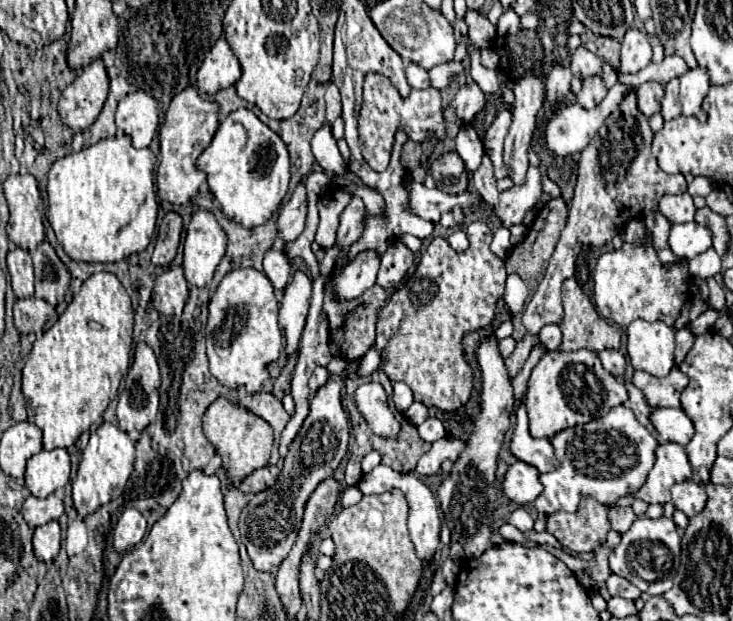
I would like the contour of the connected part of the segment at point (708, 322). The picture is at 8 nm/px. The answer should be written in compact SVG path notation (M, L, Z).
M707 309L705 313L702 313L699 317L689 322L689 328L697 336L712 328L717 319L712 318L712 310Z

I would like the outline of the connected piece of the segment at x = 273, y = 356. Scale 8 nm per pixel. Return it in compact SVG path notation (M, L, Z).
M253 267L227 273L209 301L209 323L205 327L207 357L211 373L227 387L245 385L257 391L267 379L267 365L279 359L283 333L277 323L279 303L269 277Z

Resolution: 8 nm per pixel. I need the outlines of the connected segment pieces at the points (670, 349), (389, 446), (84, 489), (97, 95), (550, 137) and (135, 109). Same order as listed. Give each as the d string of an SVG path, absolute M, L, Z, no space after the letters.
M635 319L629 327L627 327L627 349L629 349L629 359L633 369L651 373L655 377L667 377L669 371L675 367L675 331L665 325L663 321L643 321L643 319Z
M393 406L391 407L393 414L401 421L403 429L399 431L399 437L391 439L391 441L383 441L383 465L389 465L391 469L395 469L397 473L411 473L419 461L419 457L431 449L429 443L425 443L419 433L417 427L407 421L403 413L400 413Z
M103 423L95 433L91 433L89 445L81 455L77 477L73 481L73 505L83 519L123 493L125 483L129 481L129 475L133 471L133 461L135 461L135 443L117 425Z
M97 59L91 65L87 65L85 69L81 69L77 73L75 81L63 89L59 105L57 105L63 127L67 127L75 133L89 129L93 125L93 121L97 119L97 115L101 113L107 93L109 93L109 77L107 77L107 71L105 71L105 65L101 63L101 59Z
M615 83L607 97L593 109L583 109L579 103L575 105L567 105L563 109L559 109L555 113L555 117L547 123L547 147L551 149L551 153L555 155L571 155L571 153L579 153L587 147L587 143L595 137L595 133L599 131L599 127L603 125L603 121L621 105L621 101L625 99L625 95L629 95L633 91L631 85L623 85L623 83Z
M137 91L123 97L115 113L115 123L131 137L133 147L149 147L159 125L157 101L145 91Z

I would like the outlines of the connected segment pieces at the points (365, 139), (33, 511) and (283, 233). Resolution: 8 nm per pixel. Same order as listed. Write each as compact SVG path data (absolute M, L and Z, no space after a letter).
M371 73L367 77L363 87L363 105L357 119L359 139L361 139L361 151L365 161L375 169L383 171L389 163L391 145L394 143L394 136L397 129L403 129L411 141L427 141L431 135L437 137L437 141L443 141L447 135L447 125L443 119L441 109L441 95L435 87L429 89L411 89L409 97L403 99L395 85L387 81L387 77Z
M57 493L45 497L45 499L37 499L37 497L29 495L23 503L21 515L27 521L27 525L31 529L35 529L49 521L57 521L63 515L63 501Z
M299 183L287 205L281 207L281 213L277 217L279 237L285 243L295 241L305 227L305 217L307 217L307 189L305 183Z

